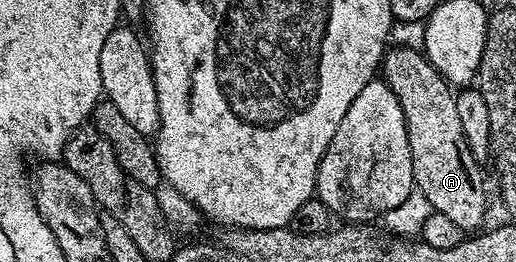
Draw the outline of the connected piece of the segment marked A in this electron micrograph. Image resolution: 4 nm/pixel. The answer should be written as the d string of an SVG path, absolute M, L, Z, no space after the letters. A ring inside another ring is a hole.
M391 46L385 52L380 71L392 93L396 93L404 113L408 145L412 149L415 188L428 197L433 210L456 221L463 233L477 232L486 219L486 183L482 180L484 167L476 161L460 125L451 84L416 48Z

